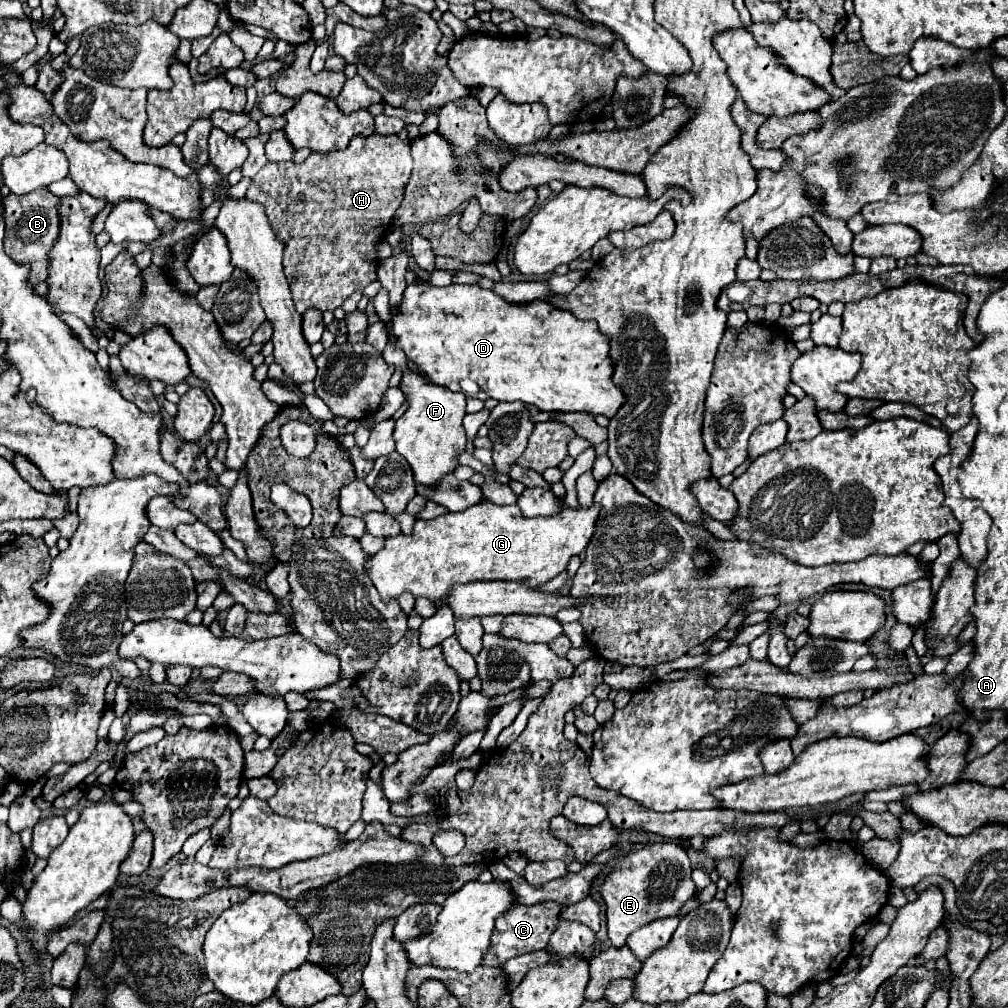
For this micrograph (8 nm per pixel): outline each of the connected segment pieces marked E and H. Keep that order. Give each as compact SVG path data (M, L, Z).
M662 842L642 848L624 856L618 866L608 874L602 884L602 898L606 902L608 938L612 946L620 948L626 938L638 928L668 916L678 916L680 908L694 896L696 886L692 882L692 864L688 852L678 842Z
M374 132L372 136L352 138L348 148L342 152L310 154L302 164L266 164L252 178L246 196L266 208L268 222L276 238L284 244L284 274L300 314L308 308L318 308L322 312L336 310L352 292L364 290L372 280L376 280L376 242L382 240L392 226L392 214L402 202L410 172L410 144L398 136L382 136Z

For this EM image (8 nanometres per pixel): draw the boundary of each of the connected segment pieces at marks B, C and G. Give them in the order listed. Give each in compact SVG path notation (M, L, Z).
M48 188L34 190L30 194L10 194L4 198L4 220L6 220L6 240L4 250L16 262L28 262L32 266L32 284L48 278L50 250L54 248L60 234L60 198Z
M540 902L540 904L532 904L532 906L524 906L524 904L512 906L512 910L508 910L508 914L504 914L504 918L496 920L496 930L492 934L492 944L488 948L488 954L484 954L484 964L504 966L510 958L546 948L550 934L556 928L560 910L562 910L562 906L558 902Z
M480 502L464 512L448 512L434 520L416 520L412 534L386 538L384 548L366 560L364 570L384 602L410 592L414 598L428 598L440 604L456 584L478 580L528 578L532 586L540 586L566 570L574 554L586 550L594 534L598 508L594 504L588 510L572 510L564 504L554 516L524 518L516 504L496 506Z

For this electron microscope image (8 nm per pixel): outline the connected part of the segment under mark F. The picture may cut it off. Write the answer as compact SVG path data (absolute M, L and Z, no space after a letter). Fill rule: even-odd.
M386 346L382 356L390 366L402 370L400 390L408 404L406 412L396 420L394 426L396 452L402 454L412 466L416 482L434 486L444 474L452 472L458 466L454 458L466 446L466 432L462 426L462 420L466 416L466 396L462 392L452 392L446 386L436 386L418 372L410 370L408 362L404 360L402 352L396 350L396 346Z

